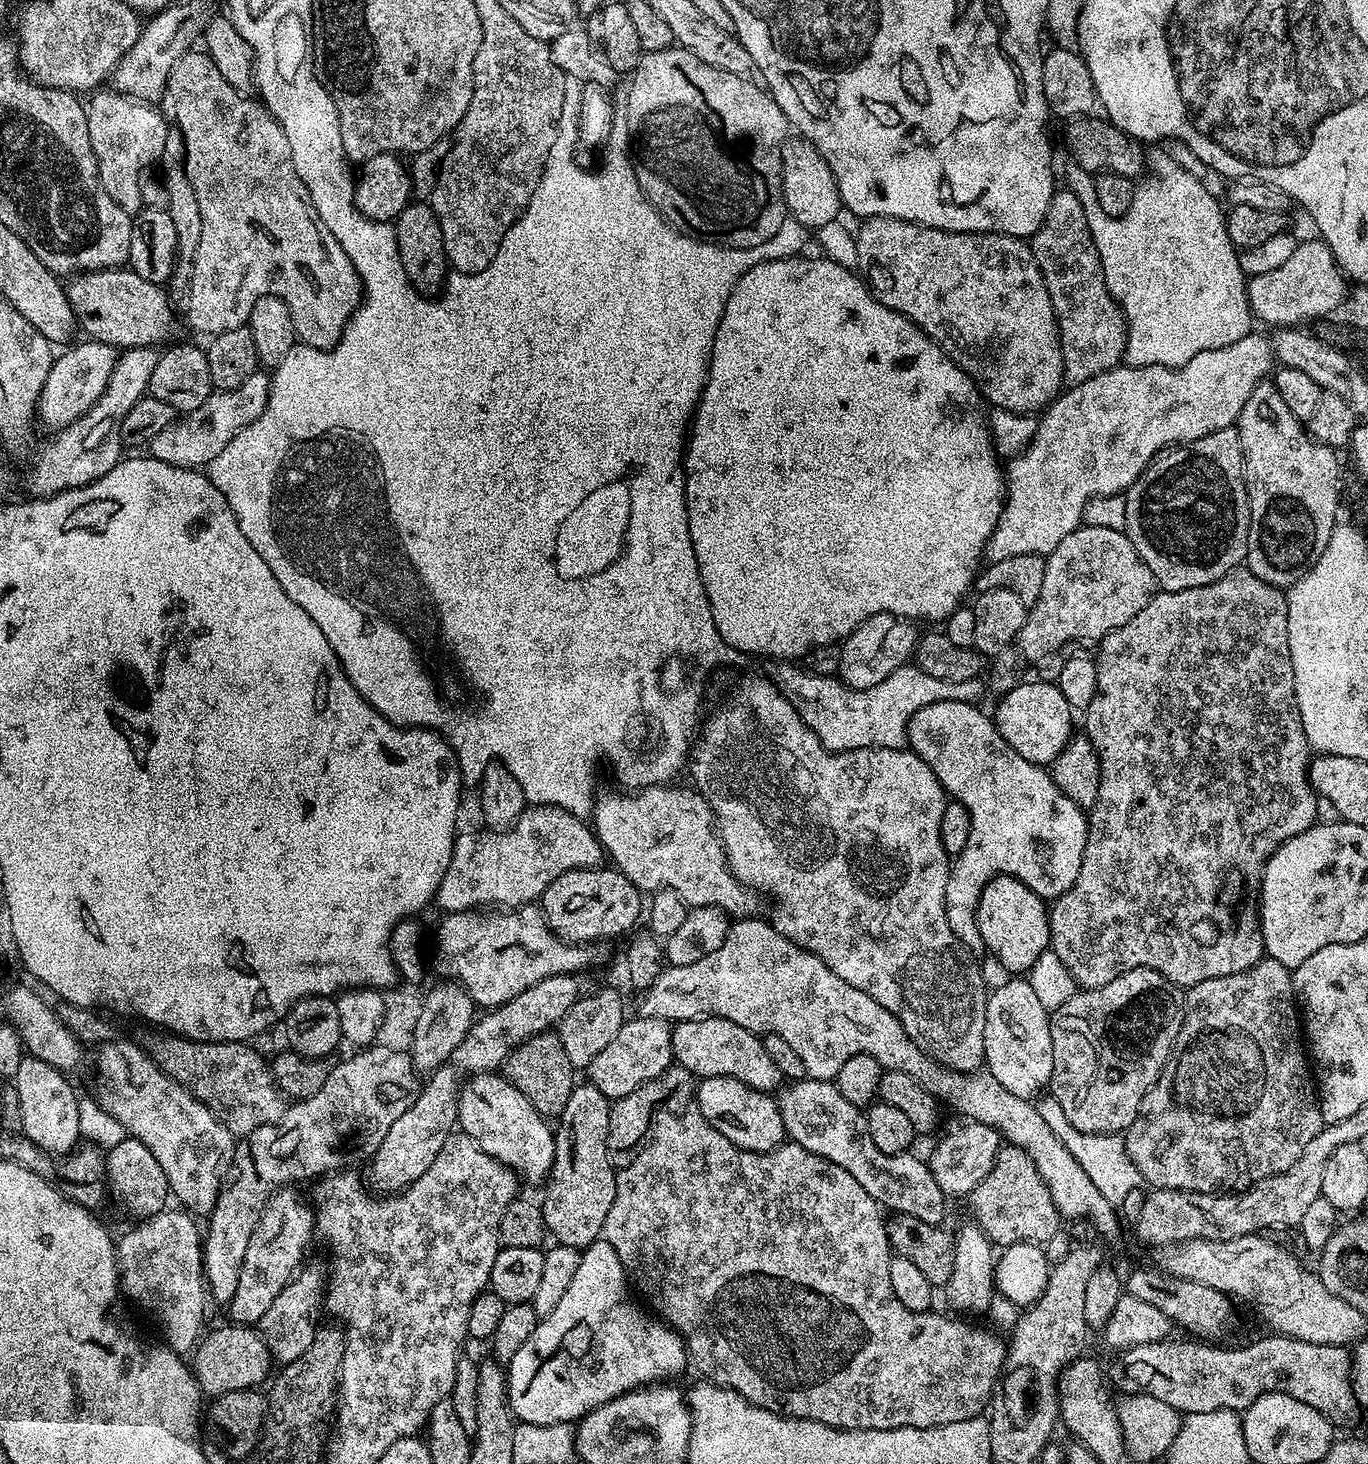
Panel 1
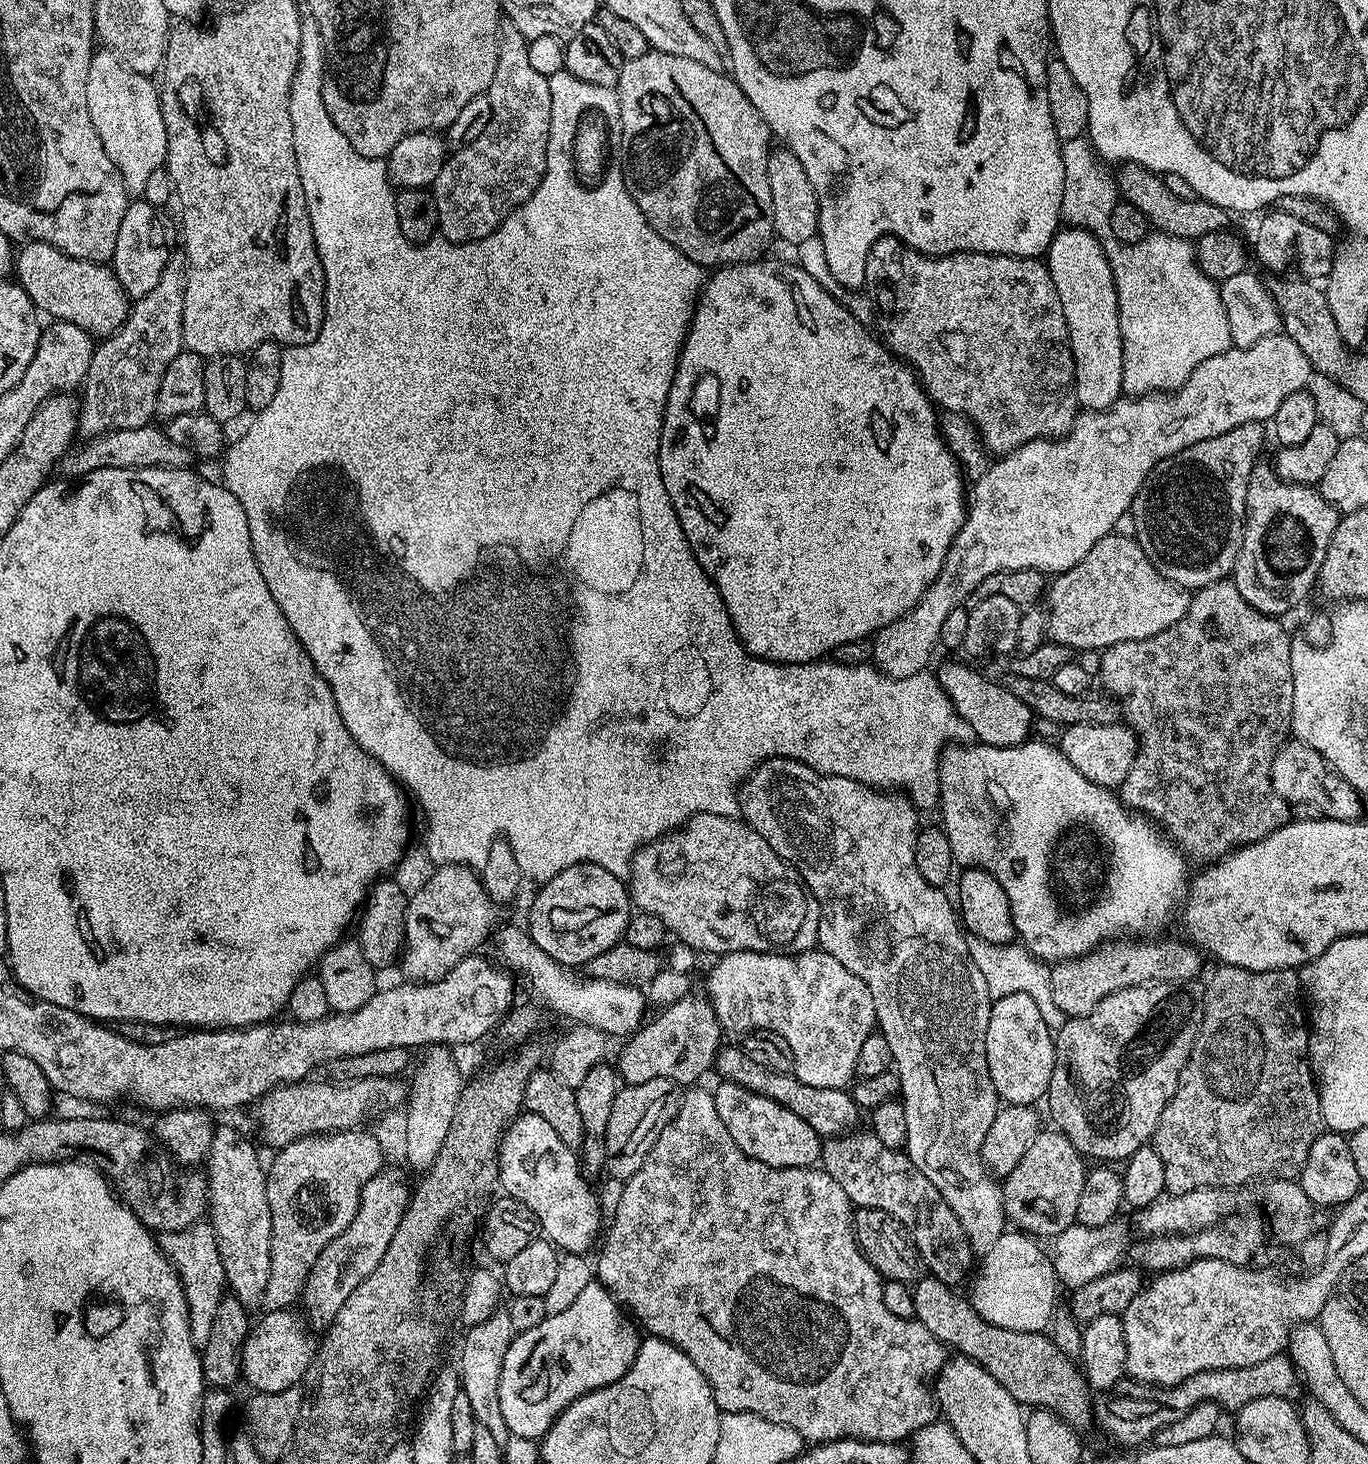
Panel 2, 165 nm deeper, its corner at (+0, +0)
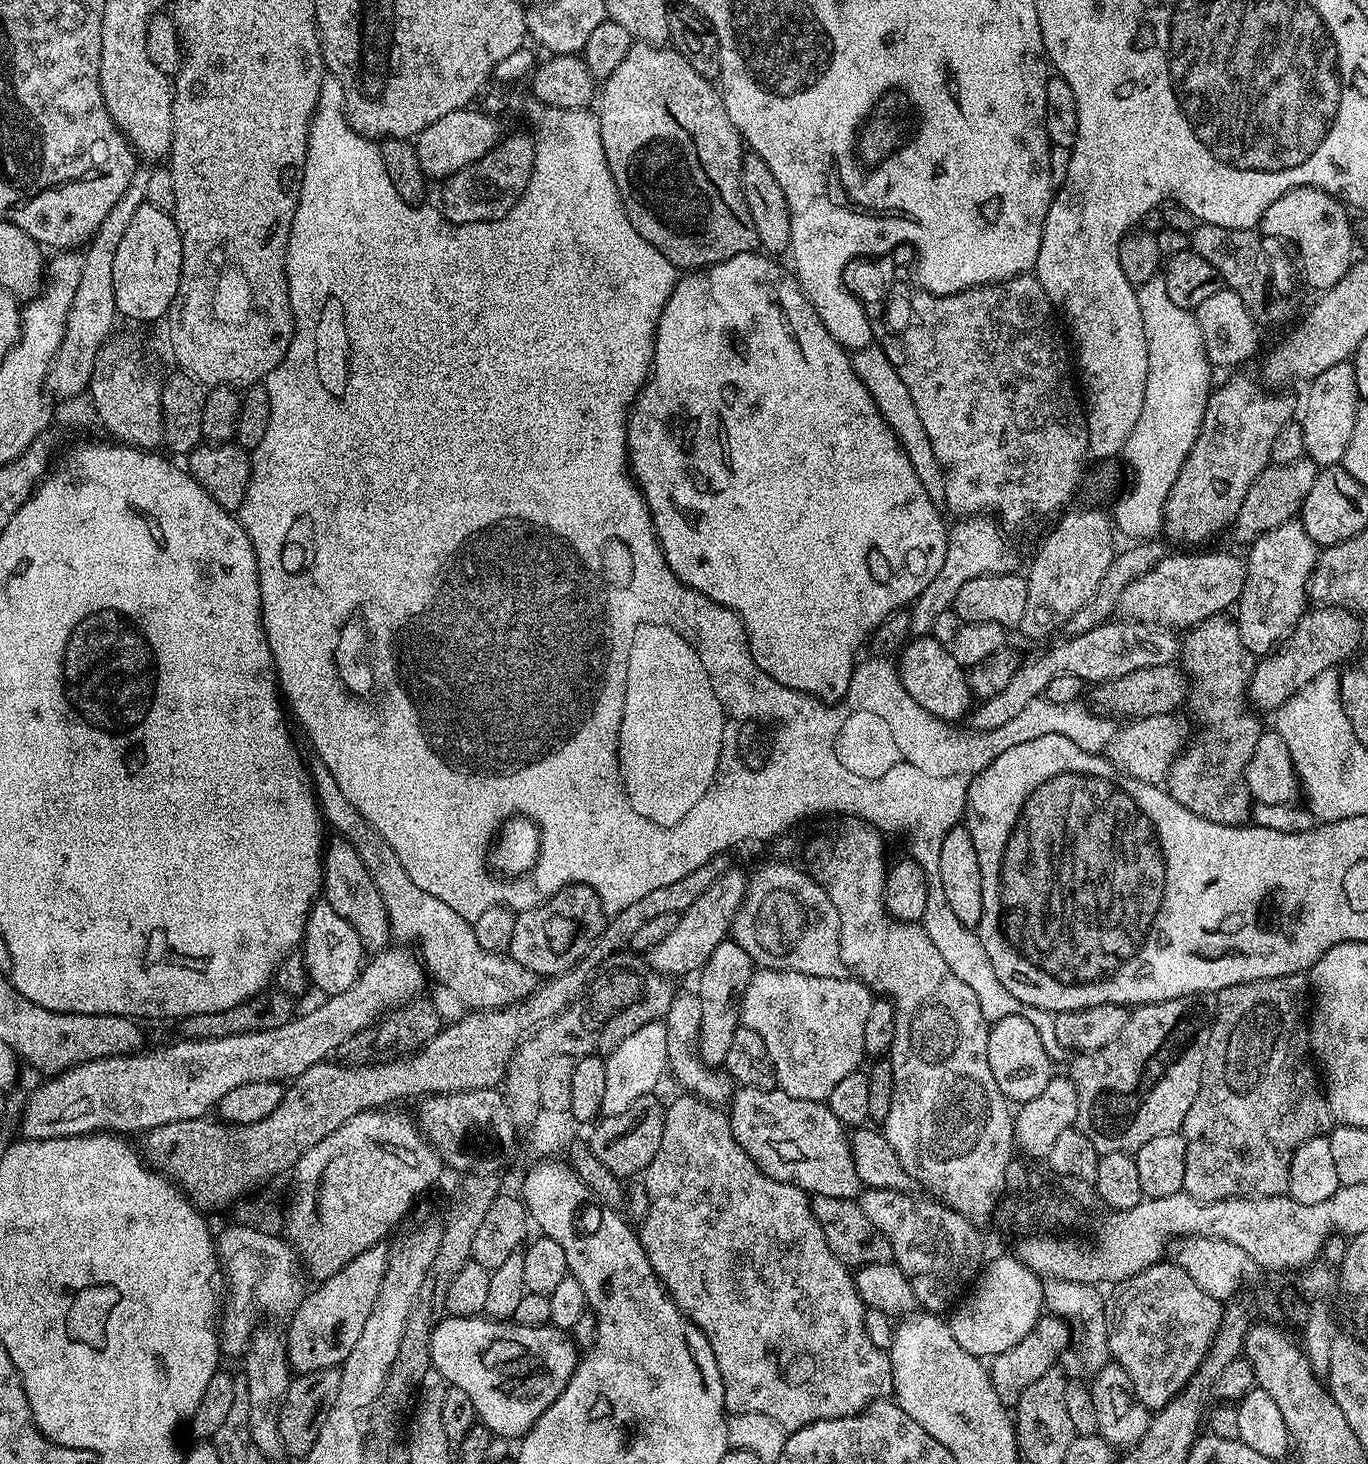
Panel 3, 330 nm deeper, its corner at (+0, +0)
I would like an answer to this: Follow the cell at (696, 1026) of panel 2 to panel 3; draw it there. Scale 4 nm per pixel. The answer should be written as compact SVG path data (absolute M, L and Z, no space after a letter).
M729 938L714 946L714 954L710 954L710 958L698 973L698 995L702 1002L700 1057L709 1066L723 1065L726 1050L730 1050L730 1042L734 1039L734 1030L741 1027L740 1007L753 971L750 954L746 954L742 946L738 946L735 940Z

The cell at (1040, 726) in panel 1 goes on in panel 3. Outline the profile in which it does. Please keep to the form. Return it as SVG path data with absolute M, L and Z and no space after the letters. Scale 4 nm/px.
M931 634L909 639L899 653L898 671L902 686L906 686L906 694L910 694L922 710L945 722L960 722L967 717L974 693L968 687L965 669L953 658L949 645L938 642Z

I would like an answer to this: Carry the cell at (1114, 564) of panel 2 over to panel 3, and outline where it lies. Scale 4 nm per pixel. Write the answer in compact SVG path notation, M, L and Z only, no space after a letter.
M1188 550L1185 556L1172 556L1172 554L1165 554L1165 556L1159 560L1156 565L1150 569L1146 574L1142 574L1134 582L1130 582L1126 586L1126 590L1120 596L1120 603L1118 605L1119 611L1123 613L1125 617L1138 620L1141 624L1147 624L1149 626L1163 626L1173 630L1187 630L1194 627L1195 624L1200 623L1201 620L1210 618L1211 616L1218 616L1229 611L1228 607L1235 605L1240 599L1242 594L1242 586L1244 585L1244 570L1246 567L1245 561L1240 560L1236 556L1231 556L1228 552L1204 552L1208 550Z

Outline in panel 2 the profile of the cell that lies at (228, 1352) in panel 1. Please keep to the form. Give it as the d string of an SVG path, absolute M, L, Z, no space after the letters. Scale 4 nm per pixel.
M283 1308L273 1312L265 1311L264 1321L253 1327L244 1339L244 1349L240 1351L240 1370L243 1379L252 1383L251 1391L281 1392L295 1388L308 1374L312 1358L316 1355L317 1341L308 1337L304 1329L305 1321L295 1316L295 1311Z

